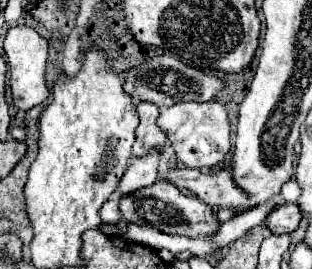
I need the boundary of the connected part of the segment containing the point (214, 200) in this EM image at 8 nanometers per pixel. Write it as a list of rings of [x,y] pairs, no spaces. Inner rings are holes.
[[[229,166],[211,172],[173,168],[167,172],[167,180],[173,182],[177,188],[189,190],[213,208],[243,210],[249,202],[249,194],[245,194],[245,190],[241,190],[233,182],[233,170]]]

